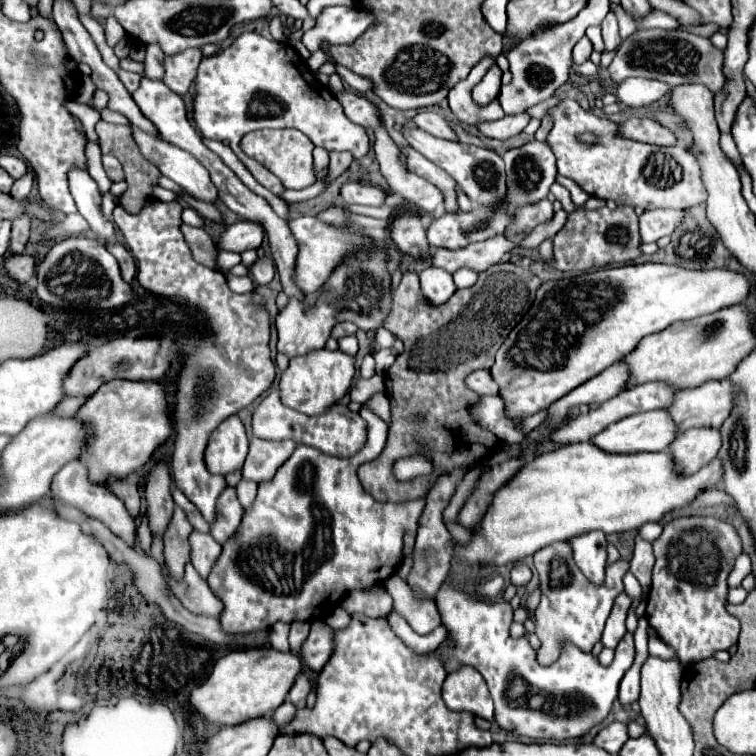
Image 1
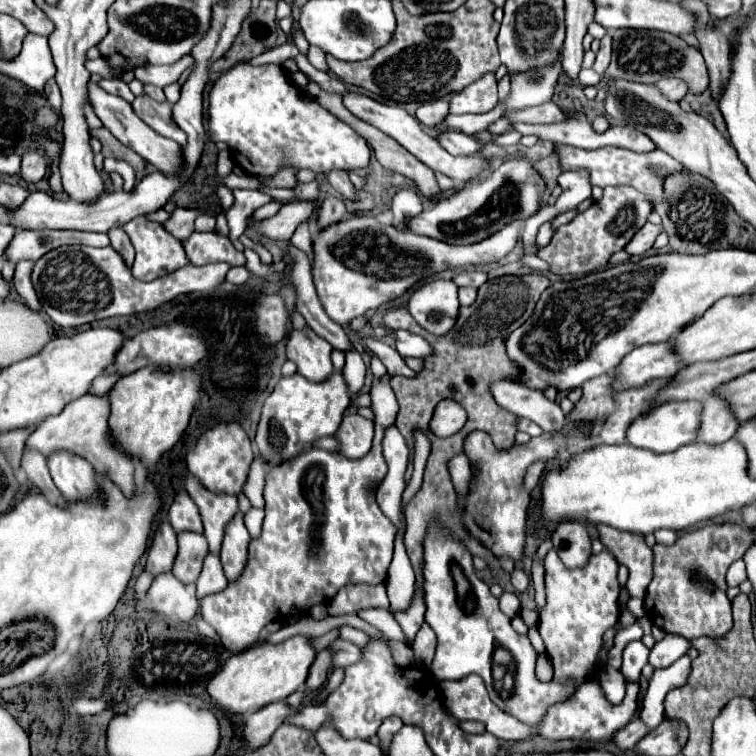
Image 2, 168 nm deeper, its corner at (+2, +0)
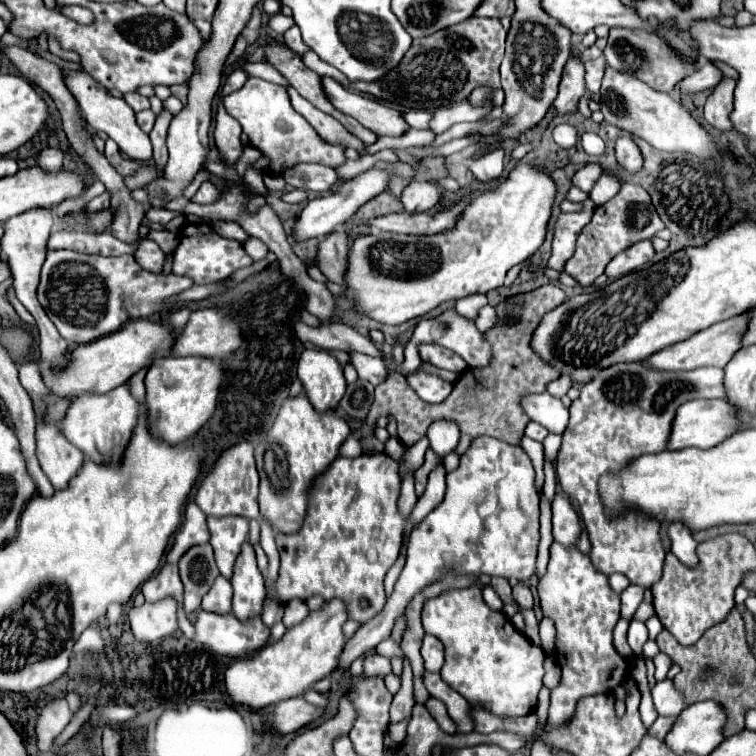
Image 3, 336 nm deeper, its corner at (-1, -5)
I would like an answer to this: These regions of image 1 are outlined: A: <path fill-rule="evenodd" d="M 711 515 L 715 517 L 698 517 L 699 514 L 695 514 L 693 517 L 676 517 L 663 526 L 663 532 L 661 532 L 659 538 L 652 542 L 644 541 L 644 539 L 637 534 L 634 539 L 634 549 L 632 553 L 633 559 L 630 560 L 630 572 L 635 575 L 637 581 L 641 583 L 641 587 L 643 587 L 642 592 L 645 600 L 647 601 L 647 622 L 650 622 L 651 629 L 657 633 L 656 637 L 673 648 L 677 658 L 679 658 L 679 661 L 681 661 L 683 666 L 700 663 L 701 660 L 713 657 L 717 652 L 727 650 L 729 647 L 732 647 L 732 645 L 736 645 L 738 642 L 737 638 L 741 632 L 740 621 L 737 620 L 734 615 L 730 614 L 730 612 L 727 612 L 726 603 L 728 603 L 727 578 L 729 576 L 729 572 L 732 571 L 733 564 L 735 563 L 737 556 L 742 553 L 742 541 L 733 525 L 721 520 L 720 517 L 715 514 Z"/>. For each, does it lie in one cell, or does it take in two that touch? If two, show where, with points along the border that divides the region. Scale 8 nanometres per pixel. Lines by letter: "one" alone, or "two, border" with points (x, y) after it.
A: two, border (652, 542), (651, 548), (655, 560), (651, 570), (651, 583), (646, 598)

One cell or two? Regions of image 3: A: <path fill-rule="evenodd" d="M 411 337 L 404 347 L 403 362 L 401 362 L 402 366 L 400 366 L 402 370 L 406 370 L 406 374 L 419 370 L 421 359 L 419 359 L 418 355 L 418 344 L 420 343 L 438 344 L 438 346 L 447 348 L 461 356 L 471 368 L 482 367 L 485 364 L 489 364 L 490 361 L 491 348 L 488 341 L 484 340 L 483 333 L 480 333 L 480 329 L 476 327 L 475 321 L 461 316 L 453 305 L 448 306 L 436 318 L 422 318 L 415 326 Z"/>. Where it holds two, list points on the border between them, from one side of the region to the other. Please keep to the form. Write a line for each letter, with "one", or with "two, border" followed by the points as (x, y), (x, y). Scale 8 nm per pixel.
A: one

